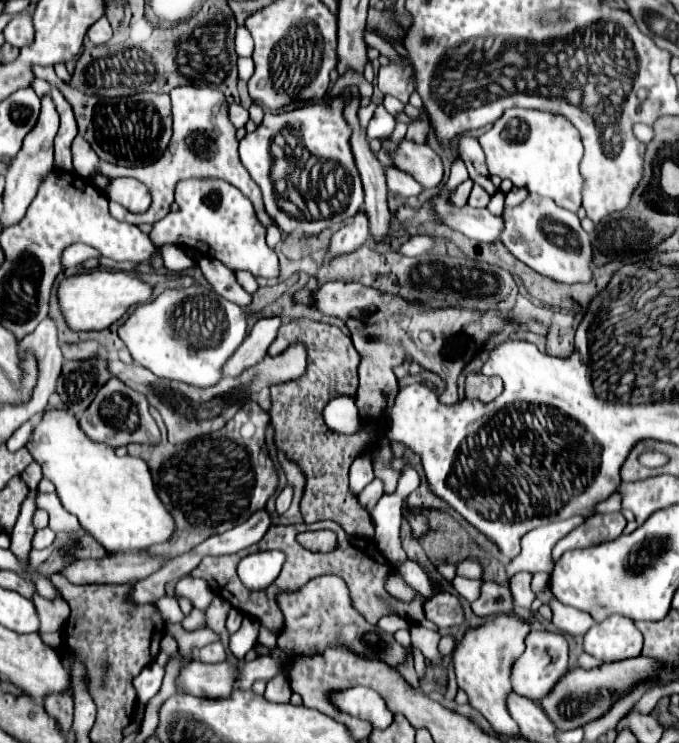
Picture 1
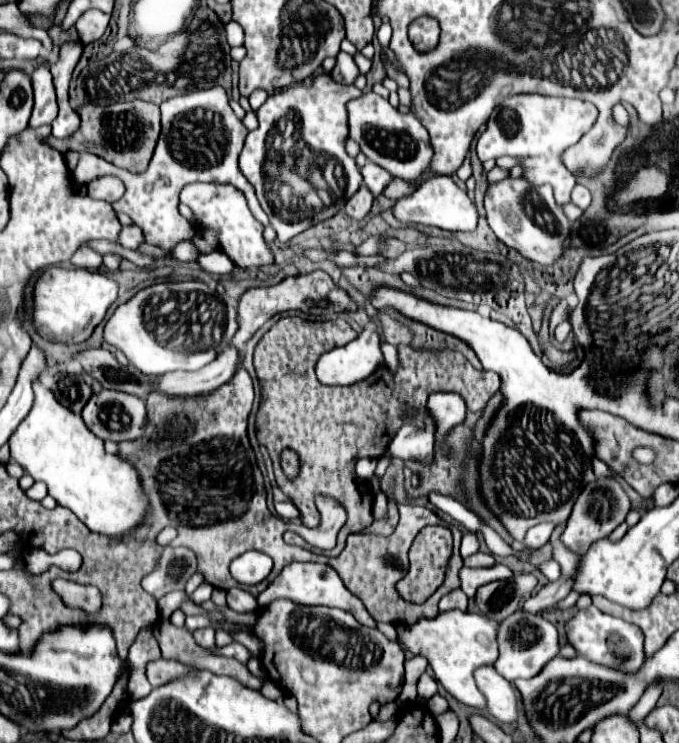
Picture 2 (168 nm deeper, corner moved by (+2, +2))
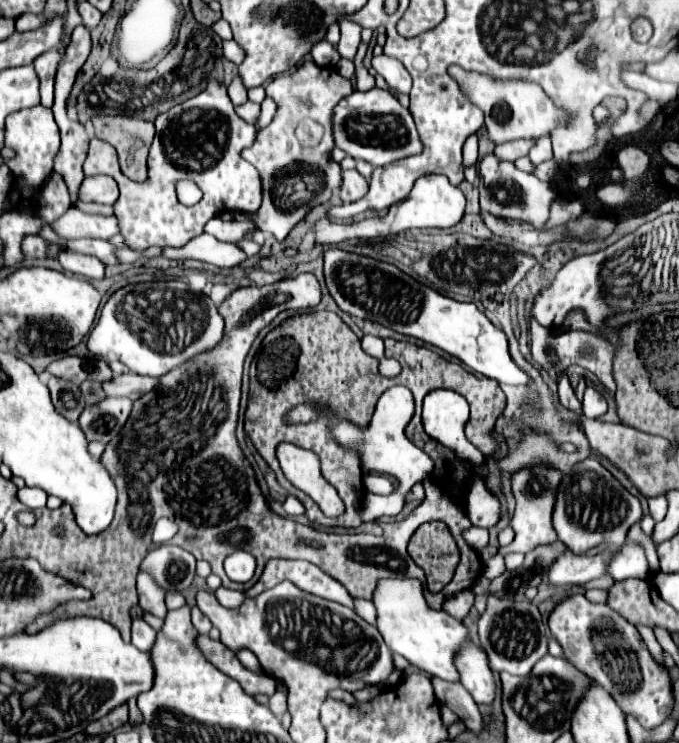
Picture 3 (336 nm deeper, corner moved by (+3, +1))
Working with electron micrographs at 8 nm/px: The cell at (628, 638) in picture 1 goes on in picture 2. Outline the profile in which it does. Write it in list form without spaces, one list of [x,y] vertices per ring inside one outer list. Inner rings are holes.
[[[595,606],[579,610],[571,620],[567,620],[565,634],[567,634],[567,642],[575,648],[575,652],[595,664],[601,664],[607,668],[617,668],[619,672],[637,672],[637,668],[641,668],[641,664],[645,662],[641,628],[637,628],[635,624],[629,624],[621,618],[609,616],[601,610],[597,610]]]

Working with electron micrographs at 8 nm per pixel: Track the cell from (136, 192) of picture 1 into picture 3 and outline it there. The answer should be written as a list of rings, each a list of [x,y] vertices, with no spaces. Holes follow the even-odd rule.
[[[106,175],[84,177],[80,185],[80,201],[114,205],[116,199],[118,199],[118,185],[116,181],[112,181],[112,177]]]

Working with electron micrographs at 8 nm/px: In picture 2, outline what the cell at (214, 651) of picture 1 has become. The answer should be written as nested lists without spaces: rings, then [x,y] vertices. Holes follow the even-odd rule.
[[[201,628],[193,632],[193,638],[197,644],[205,646],[205,648],[213,648],[215,646],[215,630],[213,628]]]

